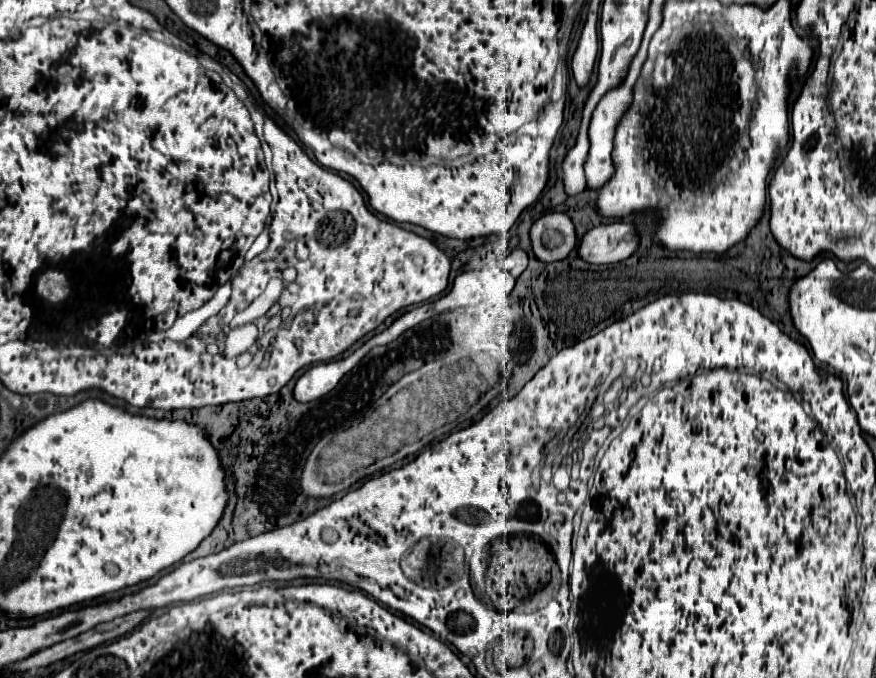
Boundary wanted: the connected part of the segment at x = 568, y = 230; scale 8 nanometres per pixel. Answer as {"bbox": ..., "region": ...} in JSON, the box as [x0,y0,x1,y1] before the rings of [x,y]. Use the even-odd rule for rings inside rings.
{"bbox":[531,213,577,263],"region":[[[565,213],[543,215],[531,227],[531,243],[539,261],[551,263],[567,259],[577,247],[575,225]]]}

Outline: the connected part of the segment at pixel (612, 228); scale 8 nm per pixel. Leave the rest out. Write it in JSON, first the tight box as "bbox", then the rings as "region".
{"bbox":[579,221,639,265],"region":[[[615,221],[591,229],[579,243],[581,259],[595,265],[609,265],[629,259],[639,247],[633,223]]]}

